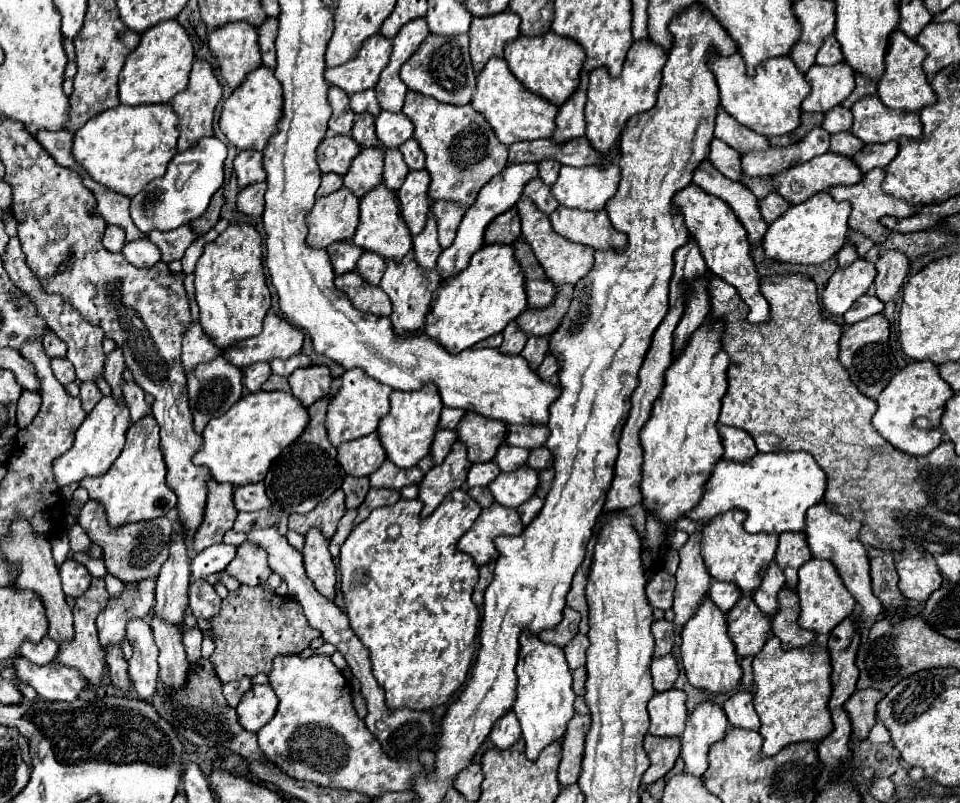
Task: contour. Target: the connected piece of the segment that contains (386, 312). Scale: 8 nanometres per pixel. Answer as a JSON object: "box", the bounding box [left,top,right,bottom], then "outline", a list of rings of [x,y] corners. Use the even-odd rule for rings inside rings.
{"box":[334,272,392,316],"outline":[[[348,272],[346,276],[336,276],[334,280],[336,288],[342,290],[352,306],[360,312],[374,314],[374,316],[390,316],[392,312],[392,302],[386,296],[386,292],[378,286],[368,286],[358,272]]]}

